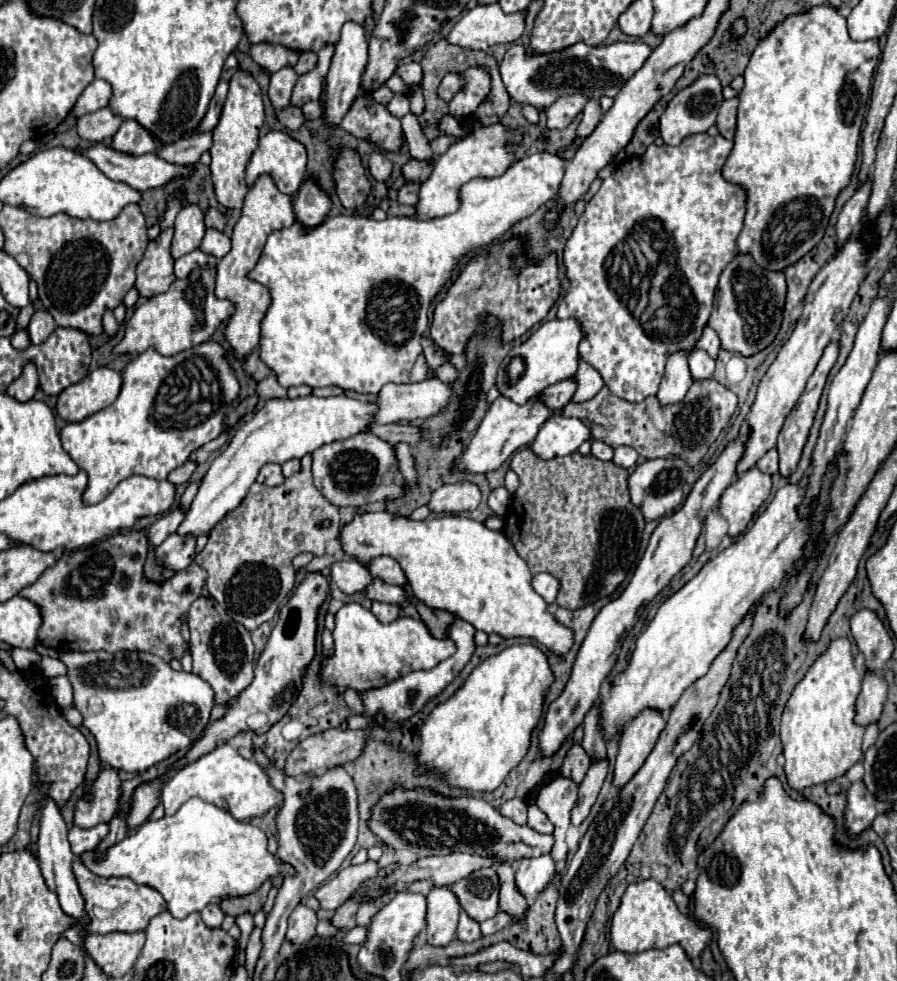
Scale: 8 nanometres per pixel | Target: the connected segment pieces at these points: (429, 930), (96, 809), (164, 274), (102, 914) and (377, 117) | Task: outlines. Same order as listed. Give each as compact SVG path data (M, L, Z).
M434 887L426 901L426 943L434 947L446 947L456 935L456 923L460 915L458 899L448 887Z
M104 767L92 785L92 801L80 799L76 803L74 825L88 829L98 823L108 823L118 807L120 783L122 779L118 771L112 767Z
M172 229L162 231L158 239L150 241L142 261L136 269L136 289L140 297L150 299L158 293L168 291L168 287L174 283L174 259L168 259L168 245L172 241Z
M74 859L74 875L78 879L80 893L86 899L86 911L88 911L88 917L90 917L90 925L88 925L90 933L144 931L148 927L148 921L154 915L166 911L164 897L148 885L138 885L130 879L116 879L116 877L104 879L100 875L92 873L80 859Z
M364 95L356 99L340 127L358 139L362 139L364 131L368 131L368 141L388 151L396 151L402 145L400 121L394 115L388 115L384 105L374 99L364 99Z

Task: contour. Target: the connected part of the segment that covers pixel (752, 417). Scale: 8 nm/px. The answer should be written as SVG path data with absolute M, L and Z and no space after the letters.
M854 235L844 245L844 251L840 251L840 255L836 255L832 259L832 263L828 263L828 267L822 267L816 273L816 277L812 279L812 283L808 285L802 315L794 327L790 339L784 343L776 361L770 365L770 369L766 371L766 375L762 377L762 381L756 389L756 399L746 417L750 435L748 435L748 441L744 443L744 453L736 465L736 475L752 469L756 465L756 461L776 445L778 431L784 425L788 411L792 411L792 407L800 399L808 377L816 369L816 363L822 357L824 347L830 343L832 335L838 331L842 319L846 317L850 303L856 297L858 287L864 277L866 277L864 247L860 247L860 243L856 243L856 235Z

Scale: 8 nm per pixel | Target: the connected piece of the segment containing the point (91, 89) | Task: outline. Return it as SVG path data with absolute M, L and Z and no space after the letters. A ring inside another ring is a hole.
M94 79L94 81L84 89L84 93L80 95L80 99L78 99L76 105L72 107L70 115L72 115L74 119L80 119L80 117L86 115L86 113L94 113L94 111L98 111L98 109L102 109L102 107L108 105L110 95L112 95L110 83L106 83L106 81L102 81L102 79Z

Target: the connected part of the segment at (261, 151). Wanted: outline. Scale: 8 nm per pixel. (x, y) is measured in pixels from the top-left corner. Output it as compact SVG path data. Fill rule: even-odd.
M270 131L266 133L264 137L260 137L260 143L258 143L258 149L254 151L250 163L248 163L248 169L246 169L246 183L252 185L260 175L272 175L272 179L276 181L278 189L286 195L294 195L304 177L306 177L306 147L296 141L294 137L290 137L288 133L282 133L282 131Z

